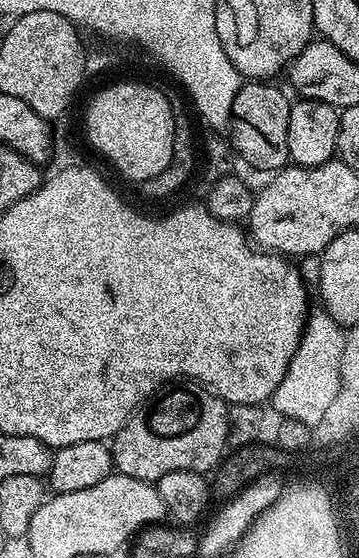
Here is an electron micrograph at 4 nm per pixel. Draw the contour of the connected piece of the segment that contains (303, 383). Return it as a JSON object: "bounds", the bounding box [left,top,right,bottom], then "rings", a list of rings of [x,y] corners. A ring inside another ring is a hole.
{"bounds":[269,312,339,422],"rings":[[[325,312],[312,313],[303,327],[297,352],[289,360],[289,368],[270,396],[269,406],[279,413],[280,419],[307,418],[314,422],[327,408],[327,403],[334,398],[336,378],[338,378],[339,332],[331,325],[331,317]]]}

